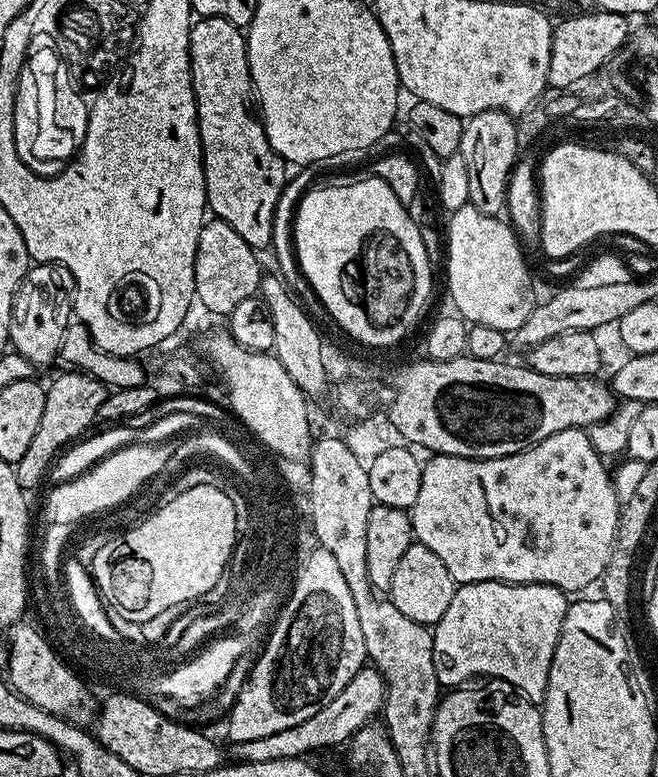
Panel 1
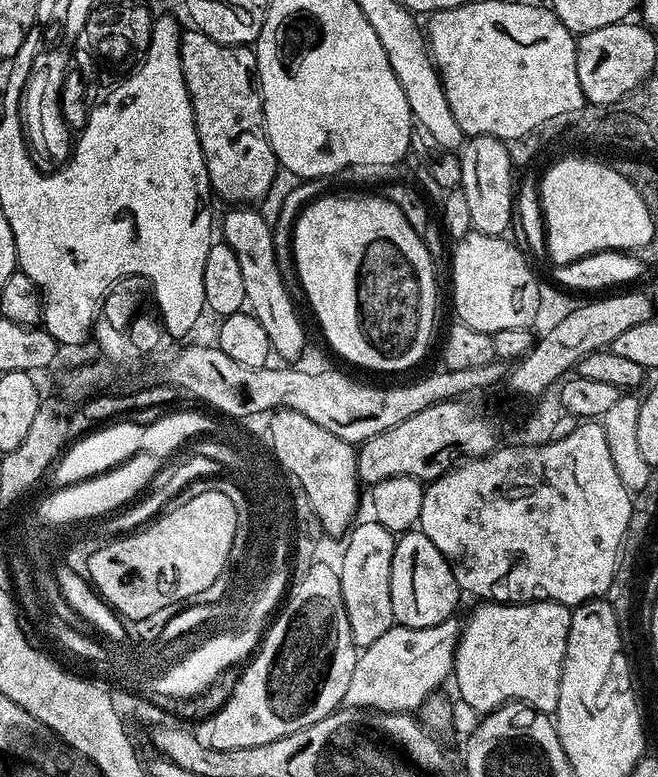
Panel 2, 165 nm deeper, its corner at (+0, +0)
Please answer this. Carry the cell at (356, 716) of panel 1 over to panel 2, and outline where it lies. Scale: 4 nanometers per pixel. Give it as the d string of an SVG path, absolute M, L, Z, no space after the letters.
M459 619L443 620L438 626L425 628L405 628L393 626L368 648L357 655L354 674L350 674L350 686L346 686L343 707L366 708L373 712L407 712L415 713L427 696L439 693L444 679L451 677L456 662L456 647L460 641L462 624Z

